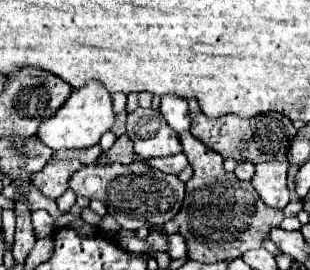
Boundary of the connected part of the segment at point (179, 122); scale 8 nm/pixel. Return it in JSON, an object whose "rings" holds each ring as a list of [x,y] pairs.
{"rings":[[[163,95],[161,97],[161,115],[165,117],[167,125],[175,131],[175,133],[185,133],[191,127],[191,117],[189,117],[189,109],[187,109],[187,101],[183,97],[175,97],[175,95]]]}

